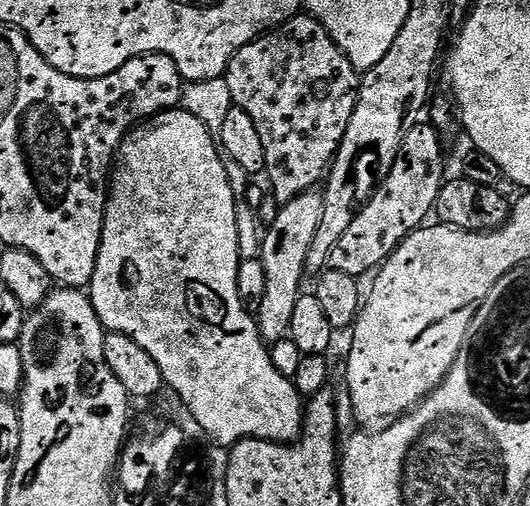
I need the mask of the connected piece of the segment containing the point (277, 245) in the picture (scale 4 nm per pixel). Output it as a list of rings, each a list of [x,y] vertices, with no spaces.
[[[323,193],[299,194],[294,200],[281,205],[274,224],[267,227],[263,235],[259,260],[265,268],[266,288],[258,301],[258,321],[260,335],[269,344],[283,339],[292,329],[294,304],[298,304],[302,293],[300,285],[306,279],[306,256],[310,252],[310,244],[314,244],[314,232],[318,232],[318,224],[322,224],[323,211]]]

